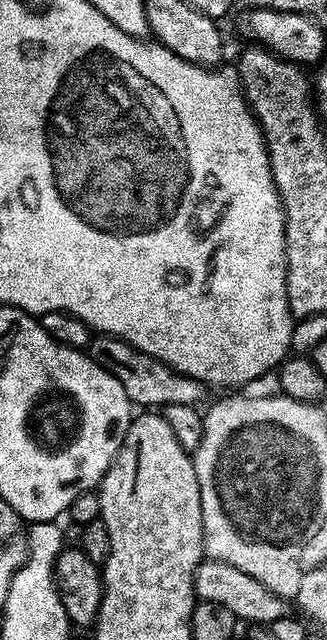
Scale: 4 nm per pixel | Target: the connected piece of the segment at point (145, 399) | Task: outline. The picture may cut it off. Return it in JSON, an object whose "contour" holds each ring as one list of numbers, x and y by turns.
{"contour":[[107,334,95,335,86,349,87,355,96,364,102,366,107,372,122,383,126,396,134,406,141,408,163,408,166,405,197,405,205,385,196,379,182,375,173,370,168,364,138,351,132,344,126,343]]}

